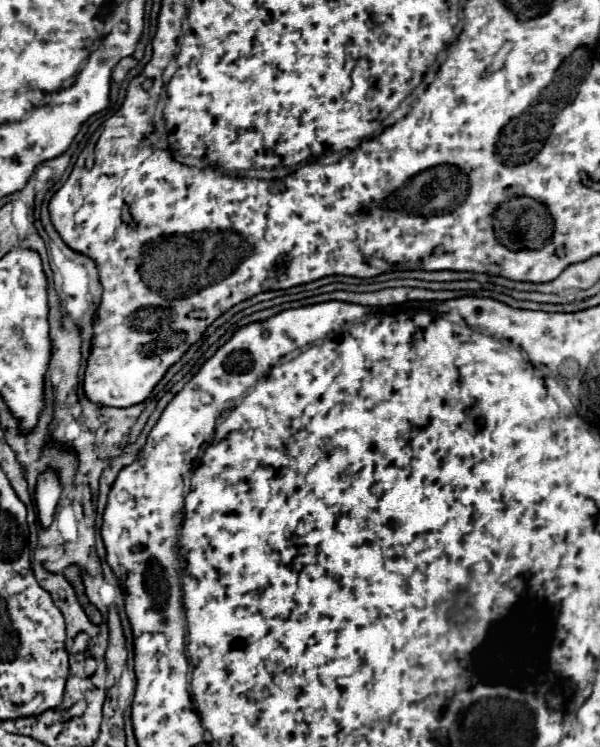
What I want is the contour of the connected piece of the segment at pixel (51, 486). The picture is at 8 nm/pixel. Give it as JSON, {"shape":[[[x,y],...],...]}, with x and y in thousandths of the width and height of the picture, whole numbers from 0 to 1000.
{"shape":[[[80,627],[63,637],[63,648],[60,648],[60,683],[63,683],[63,696],[67,704],[77,710],[87,696],[90,696],[90,685],[97,677],[103,661],[103,648],[97,640],[97,632]]]}

